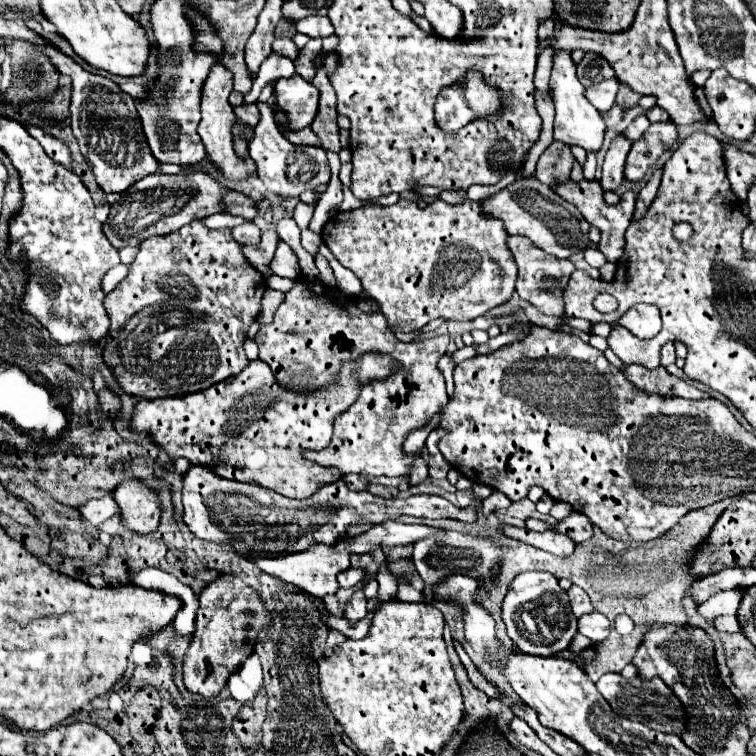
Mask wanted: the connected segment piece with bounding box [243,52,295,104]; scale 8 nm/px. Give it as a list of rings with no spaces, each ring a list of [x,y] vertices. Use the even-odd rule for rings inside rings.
[[[273,52],[273,54],[261,64],[259,74],[257,74],[255,80],[253,80],[251,90],[243,96],[243,104],[253,104],[253,102],[259,98],[259,94],[261,94],[261,90],[263,90],[265,84],[269,84],[269,82],[273,82],[273,80],[277,80],[277,78],[293,76],[293,74],[295,74],[293,62],[291,62],[289,58],[279,56],[279,54]]]

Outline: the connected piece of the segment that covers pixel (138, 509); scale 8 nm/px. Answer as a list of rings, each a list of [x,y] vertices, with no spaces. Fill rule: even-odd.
[[[141,480],[121,482],[115,488],[113,498],[119,506],[119,516],[125,528],[141,536],[157,530],[159,514],[161,514],[159,498]]]

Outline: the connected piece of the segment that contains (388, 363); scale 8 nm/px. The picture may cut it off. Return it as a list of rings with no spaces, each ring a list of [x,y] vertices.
[[[369,352],[359,356],[357,360],[349,360],[341,366],[341,372],[329,388],[321,388],[317,392],[291,392],[277,384],[271,368],[263,360],[251,362],[239,376],[223,380],[205,392],[193,392],[189,396],[177,398],[161,398],[161,400],[139,400],[129,420],[129,428],[133,432],[147,432],[157,446],[161,446],[169,460],[187,458],[195,466],[207,466],[217,472],[217,476],[227,480],[241,480],[251,484],[261,484],[263,488],[275,490],[287,498],[309,498],[313,492],[325,484],[337,482],[343,478],[337,468],[327,468],[317,462],[307,460],[303,454],[307,450],[323,450],[331,442],[331,428],[335,416],[345,412],[359,396],[361,388],[371,380],[387,380],[397,374],[401,364],[395,358],[383,356],[377,352]]]

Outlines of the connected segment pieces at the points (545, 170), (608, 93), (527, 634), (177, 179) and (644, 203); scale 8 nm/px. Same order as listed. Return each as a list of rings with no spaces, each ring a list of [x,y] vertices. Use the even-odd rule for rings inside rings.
[[[553,140],[537,160],[535,178],[547,186],[553,186],[553,180],[569,180],[571,166],[573,166],[571,148],[567,144]]]
[[[611,78],[611,80],[601,80],[597,84],[592,84],[585,90],[585,98],[599,110],[599,112],[607,112],[611,110],[611,104],[615,102],[615,94],[619,90],[619,80]]]
[[[521,572],[513,578],[501,602],[501,618],[509,638],[521,652],[553,656],[565,650],[577,634],[577,618],[569,608],[567,592],[559,588],[557,578],[549,572]]]
[[[157,172],[153,176],[135,180],[123,192],[121,200],[111,206],[111,212],[103,224],[103,232],[105,232],[105,238],[119,250],[125,246],[139,246],[149,236],[175,232],[181,226],[193,222],[195,218],[199,220],[215,212],[229,212],[229,214],[253,220],[257,214],[257,208],[253,206],[253,200],[249,196],[221,188],[219,182],[211,178],[207,172],[187,172],[187,174],[175,174],[175,176]]]
[[[657,168],[657,170],[653,172],[653,176],[649,178],[649,182],[641,188],[641,192],[639,192],[639,196],[637,196],[637,206],[635,206],[635,216],[633,216],[633,220],[639,220],[641,216],[645,216],[649,204],[653,202],[655,194],[657,194],[657,188],[659,188],[659,182],[661,182],[661,174],[663,174],[663,168]]]

